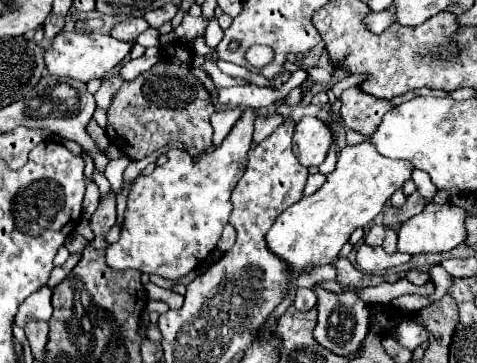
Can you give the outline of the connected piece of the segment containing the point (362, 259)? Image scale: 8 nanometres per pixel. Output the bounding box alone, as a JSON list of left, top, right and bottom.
[356,245,412,273]

